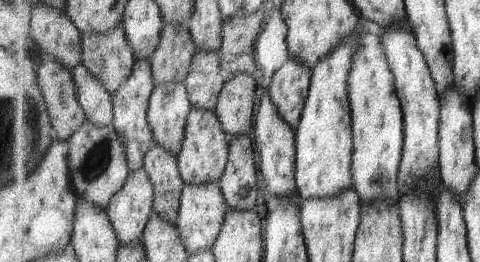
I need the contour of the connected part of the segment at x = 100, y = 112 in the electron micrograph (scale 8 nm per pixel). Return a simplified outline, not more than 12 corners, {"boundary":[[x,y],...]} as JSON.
{"boundary":[[82,63],[72,70],[88,120],[114,123],[113,95]]}

